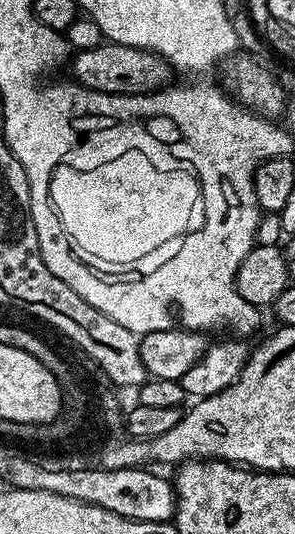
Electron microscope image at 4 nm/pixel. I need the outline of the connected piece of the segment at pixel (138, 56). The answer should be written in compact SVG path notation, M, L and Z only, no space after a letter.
M103 41L91 50L80 50L73 55L73 81L89 90L105 94L153 94L171 85L172 67L161 54L152 50L141 50L119 42Z

